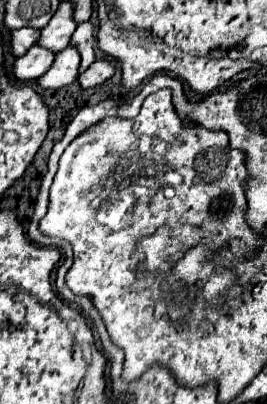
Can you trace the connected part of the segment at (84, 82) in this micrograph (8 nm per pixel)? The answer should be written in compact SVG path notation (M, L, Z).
M94 61L80 77L80 89L92 89L100 83L104 83L108 77L114 75L114 63L112 61Z

